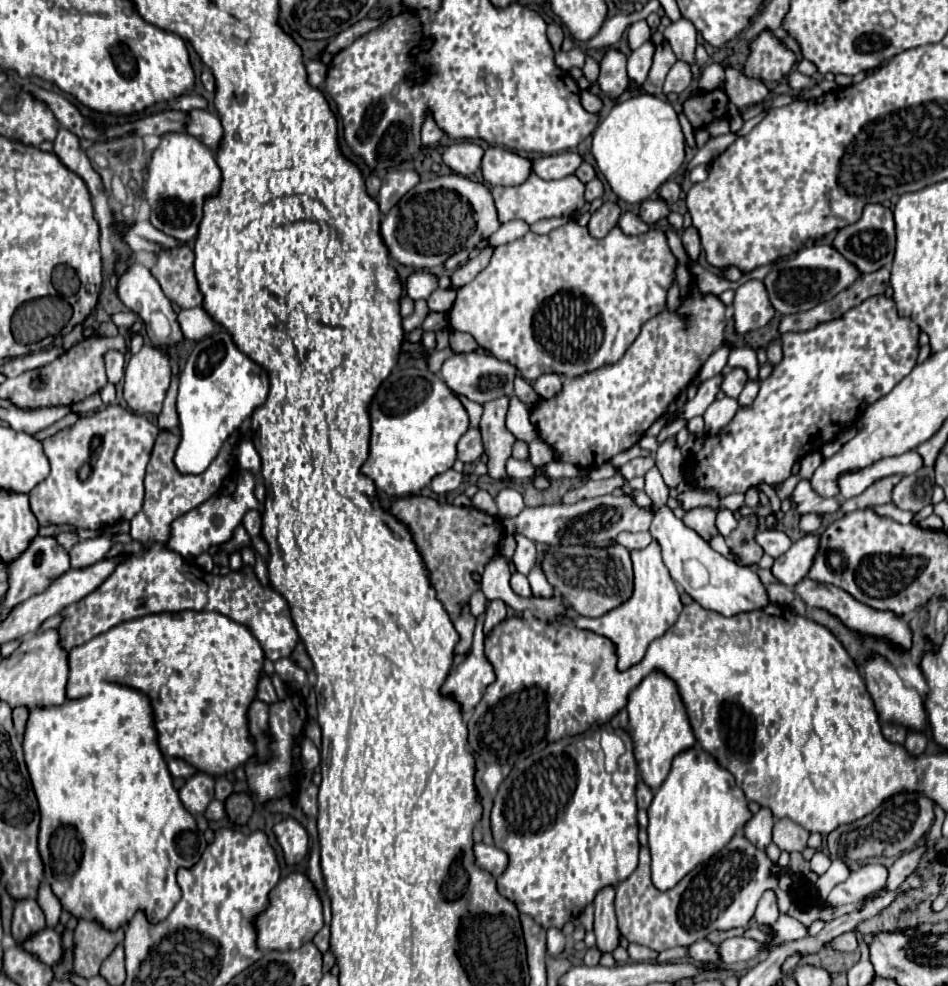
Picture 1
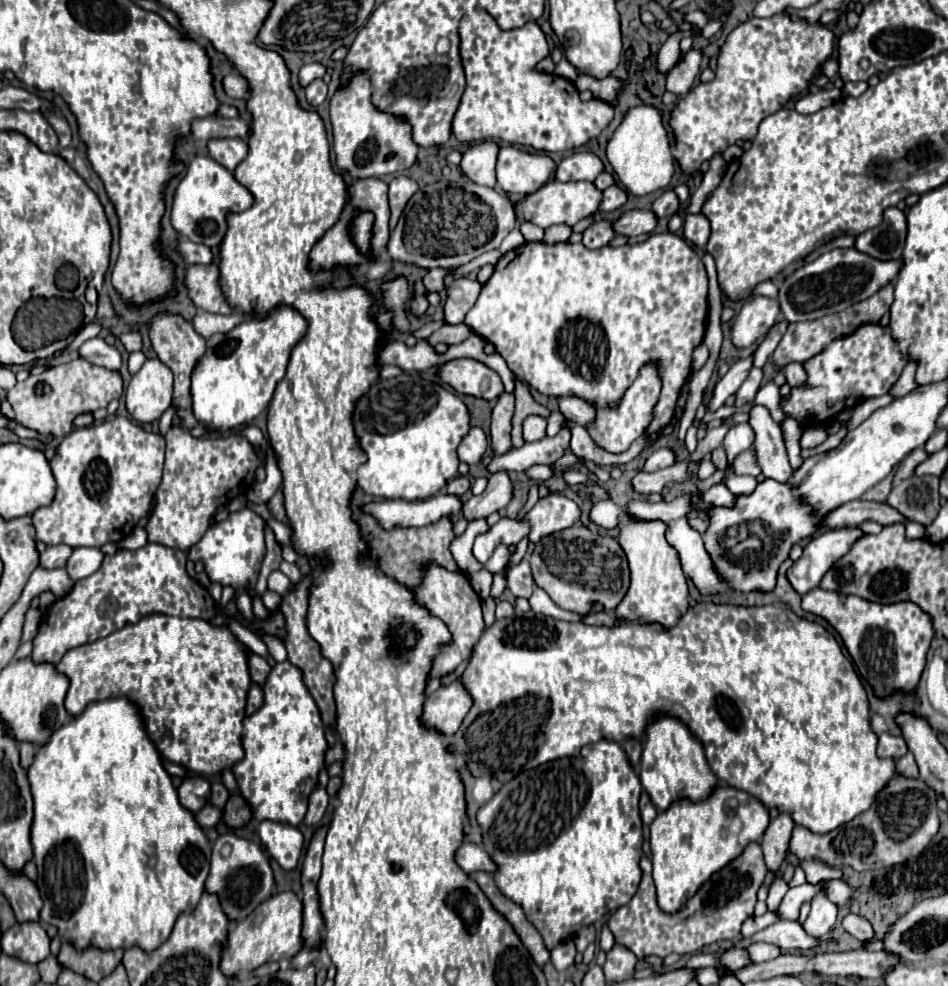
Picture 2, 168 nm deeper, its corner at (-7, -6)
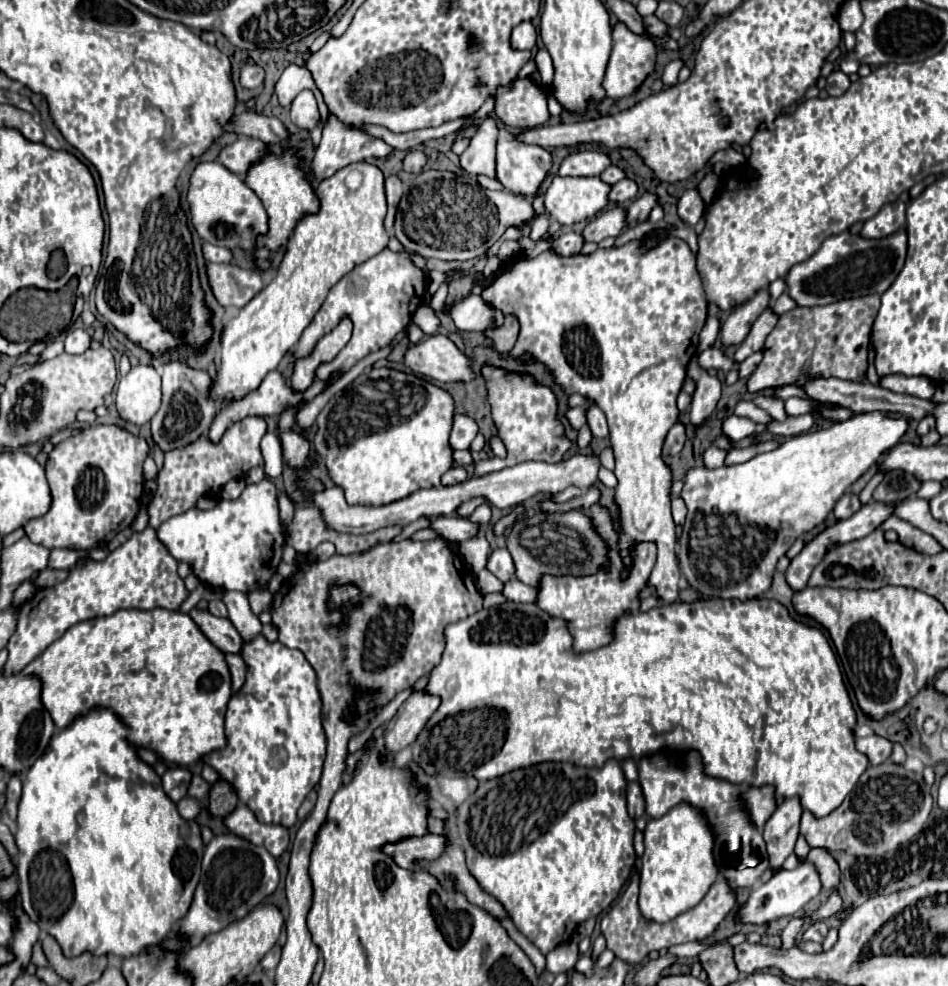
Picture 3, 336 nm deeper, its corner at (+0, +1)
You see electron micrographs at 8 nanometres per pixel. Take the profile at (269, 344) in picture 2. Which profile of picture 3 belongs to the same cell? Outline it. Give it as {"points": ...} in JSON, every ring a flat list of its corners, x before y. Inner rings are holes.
{"points":[[361,161,339,169,333,177,327,177,317,185,315,195,319,199,319,211,305,215,295,225,283,259,275,267,275,279,223,329,221,369,215,373,211,385,213,399,241,399,257,389,263,377,269,371,275,371,287,351,297,345,303,329,323,305,329,289,353,267,365,263,387,247,389,235,383,223,387,213,384,181,379,167],[353,169,363,175,363,181,355,191,345,185,345,177]]}

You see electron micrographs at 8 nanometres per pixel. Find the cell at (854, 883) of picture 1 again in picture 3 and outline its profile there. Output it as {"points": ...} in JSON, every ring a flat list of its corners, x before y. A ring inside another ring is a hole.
{"points":[[803,863,793,871,779,869,779,871,775,871,775,875,769,881,761,883,757,889,753,889,749,893,749,897,743,903,739,903,739,907,735,911,735,923,763,925,763,923,771,923,785,915,795,915,805,903,809,903,813,897,817,897,819,891,821,891,821,881,819,881,817,869,813,869,813,865]]}

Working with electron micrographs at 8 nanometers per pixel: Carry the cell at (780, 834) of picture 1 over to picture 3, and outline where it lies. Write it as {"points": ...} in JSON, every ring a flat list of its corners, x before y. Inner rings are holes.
{"points":[[881,763,867,767,859,777,855,789,845,801,825,817,815,817,803,811,801,833,811,847,825,847,829,851,847,851,851,855,877,855,907,845,921,829,931,811,931,793,921,773,907,771,903,765]]}

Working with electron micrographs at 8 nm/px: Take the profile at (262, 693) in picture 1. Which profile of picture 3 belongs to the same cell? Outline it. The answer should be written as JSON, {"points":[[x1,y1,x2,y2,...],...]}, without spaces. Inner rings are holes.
{"points":[[191,609,189,617,197,623,201,633,221,651,225,653,241,653,241,635,233,627,229,619,221,619,211,615,209,611]]}

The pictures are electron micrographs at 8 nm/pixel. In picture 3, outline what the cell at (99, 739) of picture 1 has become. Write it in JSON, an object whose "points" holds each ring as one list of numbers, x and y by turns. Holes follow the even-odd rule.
{"points":[[97,709,85,717,77,717,67,729,59,731,51,737,49,749,43,757,35,761,35,765,29,769,23,781,23,795,19,803,19,829,15,833,17,843,17,877,19,877,19,895,23,901,25,913,35,921,41,931,53,935,57,943,61,945,65,957,77,957,85,951,91,955,117,955,117,957,133,957,143,953,145,949,159,945,173,929,173,923,177,923,187,911,193,901,193,891,199,883,199,871,201,871,201,857,203,857,203,843,201,843,201,829,195,821,187,823,177,813,177,807,169,797,165,797,165,791,161,789,159,777,153,773,153,769,143,763,131,743,127,741,127,727,105,709]]}

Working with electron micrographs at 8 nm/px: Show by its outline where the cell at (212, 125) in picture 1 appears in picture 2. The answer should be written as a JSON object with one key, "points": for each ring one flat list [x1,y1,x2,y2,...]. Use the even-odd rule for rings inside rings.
{"points":[[212,138,208,140,208,154,232,172,248,154,248,146,242,138]]}

